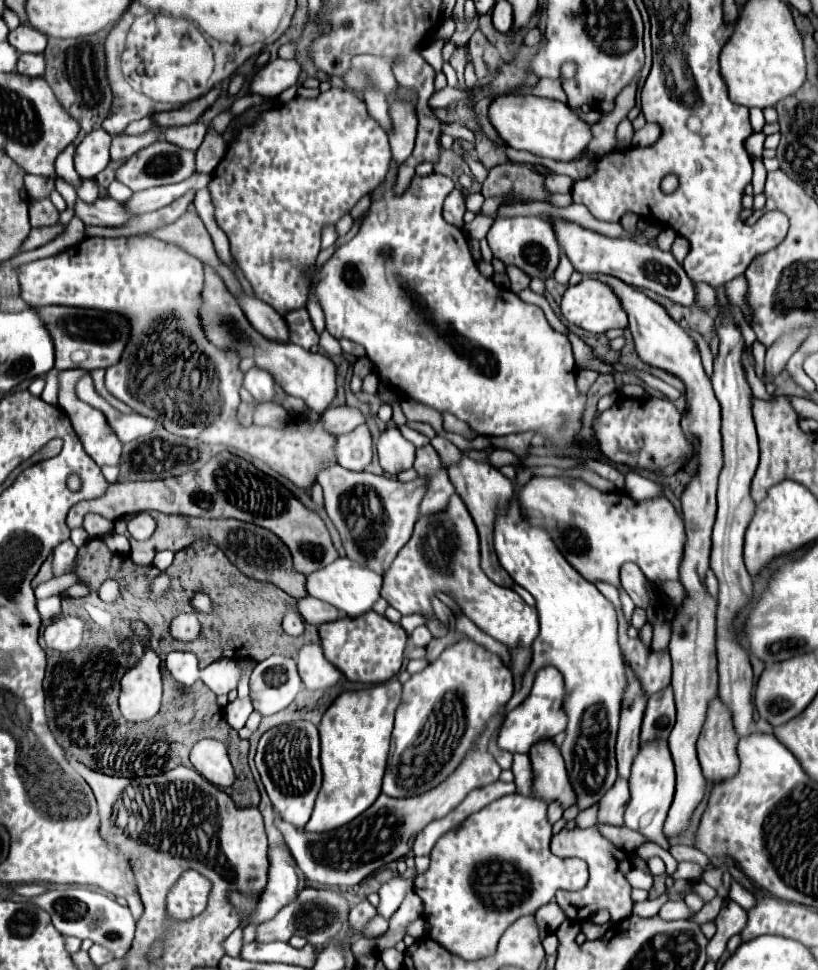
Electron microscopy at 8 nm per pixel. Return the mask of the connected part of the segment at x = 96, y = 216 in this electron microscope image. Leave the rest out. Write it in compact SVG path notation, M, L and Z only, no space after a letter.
M97 199L93 205L75 201L75 217L79 217L85 225L121 225L129 221L129 213L115 199Z

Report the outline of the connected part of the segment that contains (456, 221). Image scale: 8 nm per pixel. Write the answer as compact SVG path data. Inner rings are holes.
M455 187L449 197L445 199L445 205L443 205L443 217L447 223L455 225L455 227L463 227L463 213L465 213L465 207L463 207L463 193L459 187Z

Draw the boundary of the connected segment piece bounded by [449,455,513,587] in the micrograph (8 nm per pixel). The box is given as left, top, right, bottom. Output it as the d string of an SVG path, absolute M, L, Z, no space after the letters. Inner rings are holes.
M463 455L463 459L453 465L449 469L449 479L455 487L455 493L463 499L465 507L469 509L477 531L479 531L479 541L481 541L481 569L485 571L485 575L503 587L513 587L513 579L509 577L509 573L501 567L495 549L493 549L493 525L495 525L495 503L499 503L499 499L511 499L513 495L513 481L509 481L507 477L503 477L495 467L489 467L487 463L479 463L469 459L467 455Z

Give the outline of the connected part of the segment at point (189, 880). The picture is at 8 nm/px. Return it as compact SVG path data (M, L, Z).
M187 871L167 895L167 911L173 919L191 919L205 909L211 883L197 871Z

